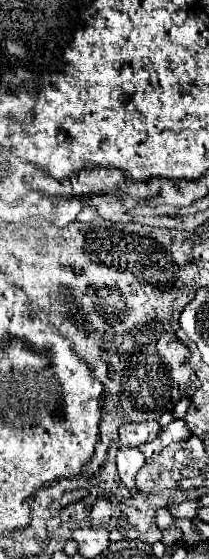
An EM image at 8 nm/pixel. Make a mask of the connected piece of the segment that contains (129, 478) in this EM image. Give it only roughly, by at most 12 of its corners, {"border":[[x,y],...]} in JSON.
{"border":[[139,449],[117,453],[119,477],[127,489],[135,489],[137,467],[143,467]]}

